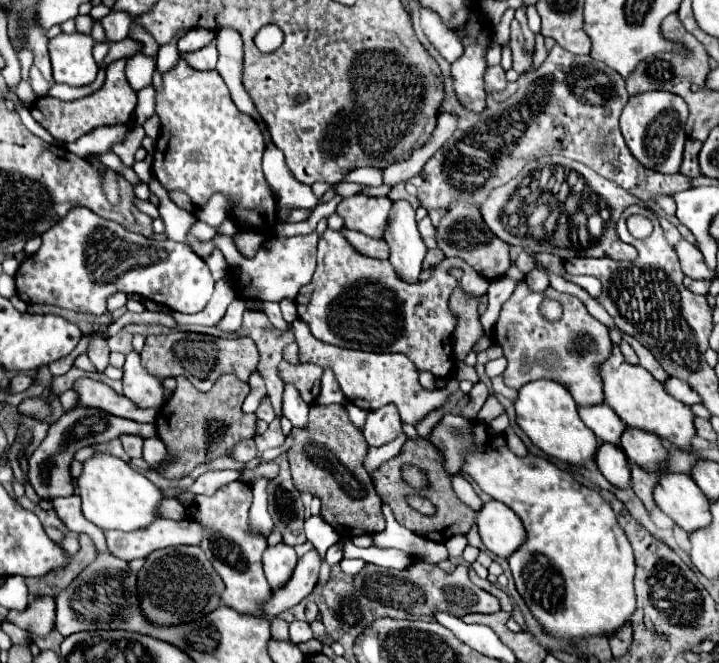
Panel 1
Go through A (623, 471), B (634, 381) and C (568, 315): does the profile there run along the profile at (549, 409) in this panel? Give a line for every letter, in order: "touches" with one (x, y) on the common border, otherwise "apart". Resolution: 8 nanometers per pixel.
A: touches (595, 450)
B: apart
C: touches (557, 383)

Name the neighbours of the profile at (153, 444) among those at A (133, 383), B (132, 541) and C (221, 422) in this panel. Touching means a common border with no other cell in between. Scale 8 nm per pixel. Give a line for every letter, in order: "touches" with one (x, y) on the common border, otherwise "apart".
A: apart
B: apart
C: touches (167, 450)

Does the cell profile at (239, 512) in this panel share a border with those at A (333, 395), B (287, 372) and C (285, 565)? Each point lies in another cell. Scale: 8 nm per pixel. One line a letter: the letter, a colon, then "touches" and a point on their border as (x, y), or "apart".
A: apart
B: apart
C: touches (262, 567)

